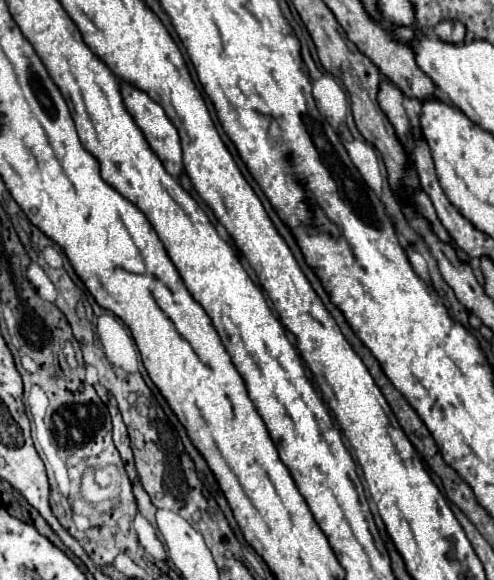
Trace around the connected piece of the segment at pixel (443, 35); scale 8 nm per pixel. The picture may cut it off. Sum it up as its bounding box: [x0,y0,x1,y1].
[434,21,466,45]

